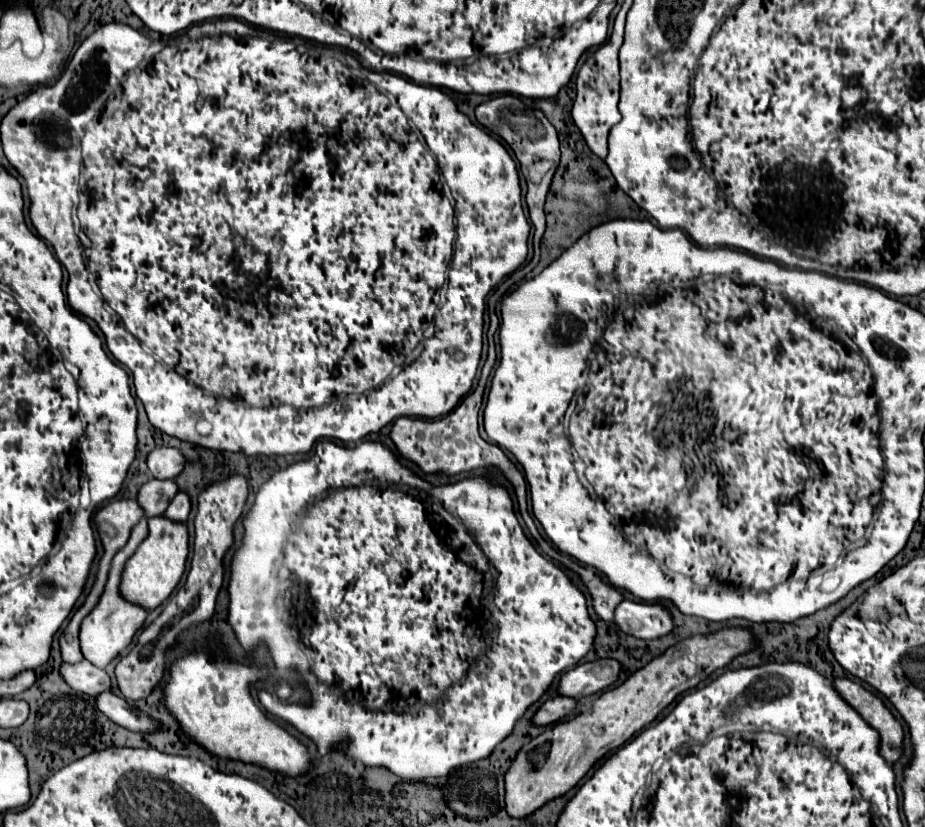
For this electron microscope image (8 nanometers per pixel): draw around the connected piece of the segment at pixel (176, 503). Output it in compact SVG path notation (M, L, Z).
M178 492L174 498L172 498L172 502L170 502L170 506L166 508L166 512L162 514L166 520L172 520L172 522L186 522L186 518L188 518L188 514L190 514L190 498L184 494L184 492Z

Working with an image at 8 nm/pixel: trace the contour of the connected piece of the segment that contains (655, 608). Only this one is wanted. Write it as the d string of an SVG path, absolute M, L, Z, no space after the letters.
M622 600L614 610L616 626L634 638L660 638L672 630L670 614L658 604Z

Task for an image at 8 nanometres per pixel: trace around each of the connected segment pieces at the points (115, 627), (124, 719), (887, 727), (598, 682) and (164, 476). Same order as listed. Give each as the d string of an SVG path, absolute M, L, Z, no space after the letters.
M140 520L134 528L132 528L132 536L130 540L126 542L124 548L120 548L116 552L116 556L112 558L112 566L110 566L110 572L108 572L108 580L106 580L106 586L104 586L104 592L98 600L98 604L92 608L92 612L82 620L82 626L80 626L80 650L82 650L82 656L84 660L92 662L94 666L98 668L106 668L130 642L132 642L132 636L136 634L136 630L142 626L142 622L146 620L148 612L142 610L136 610L132 604L128 604L126 600L120 600L120 590L118 590L118 584L120 584L120 572L124 568L124 560L128 560L128 556L132 556L132 552L140 546L140 540L144 540L144 536L148 534L148 526L146 526L146 520Z
M102 692L96 696L96 706L102 714L106 714L110 720L114 720L116 724L134 730L134 732L154 732L158 730L158 724L148 718L138 714L124 698L114 696L112 692Z
M836 678L832 686L846 704L850 704L864 720L868 720L872 728L876 728L876 732L880 734L880 756L888 762L896 762L902 754L904 732L900 722L890 714L882 700L848 678Z
M596 660L580 664L566 674L562 674L556 694L568 698L582 698L604 690L606 686L614 684L620 674L620 664L616 660Z
M156 448L148 454L146 464L156 480L172 480L182 472L186 460L176 448Z

